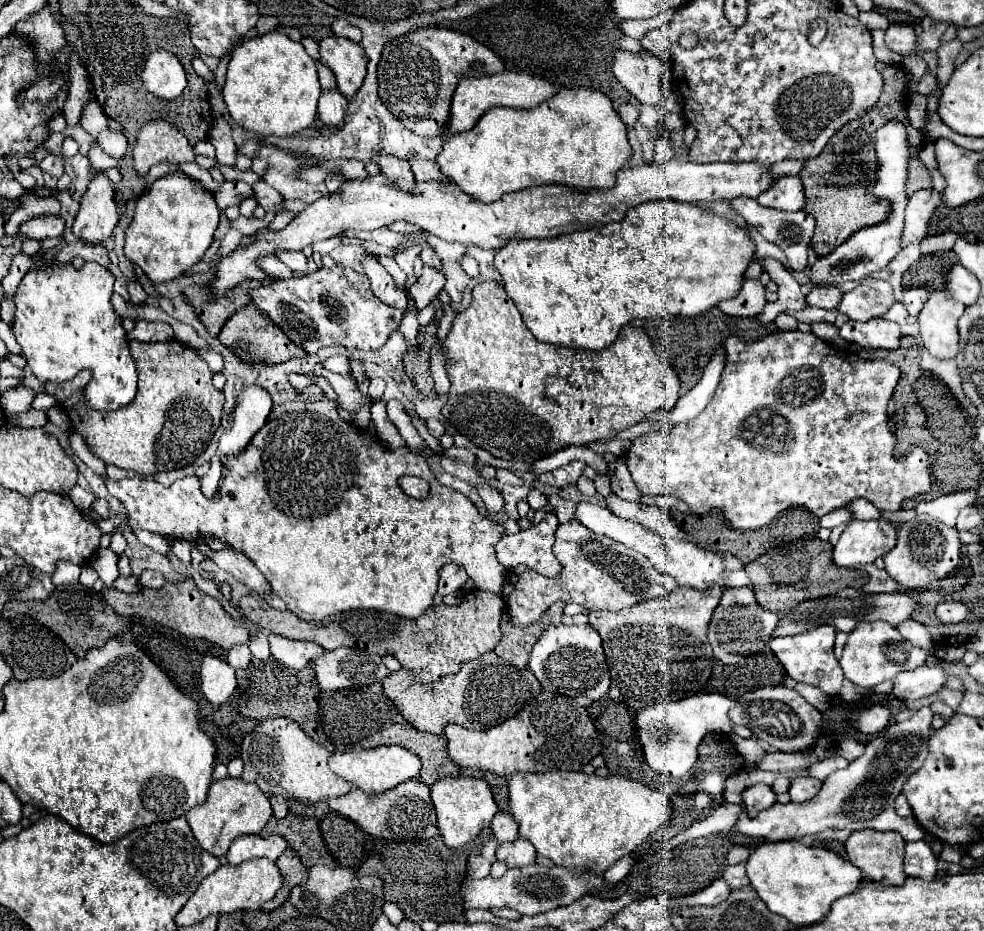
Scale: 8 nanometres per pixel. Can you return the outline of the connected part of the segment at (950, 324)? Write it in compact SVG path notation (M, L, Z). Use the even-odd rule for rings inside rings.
M933 290L925 302L919 324L925 350L933 350L937 358L953 358L959 352L957 320L965 306L949 294L949 290Z

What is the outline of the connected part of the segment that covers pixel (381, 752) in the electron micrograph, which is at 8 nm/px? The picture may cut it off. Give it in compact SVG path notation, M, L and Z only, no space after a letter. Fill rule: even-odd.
M379 746L373 750L363 750L363 752L333 752L329 756L329 768L349 780L351 784L355 784L357 788L361 788L363 792L369 794L377 794L377 792L385 792L405 780L417 778L419 770L421 770L421 762L419 758L409 752L403 746Z

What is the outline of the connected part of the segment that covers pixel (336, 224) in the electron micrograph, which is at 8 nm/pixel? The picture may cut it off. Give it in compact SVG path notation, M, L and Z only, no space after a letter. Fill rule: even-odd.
M671 158L665 164L643 164L637 168L625 168L617 174L617 186L609 190L589 190L589 192L577 192L567 186L537 186L527 188L511 194L503 194L501 200L493 204L477 202L475 198L469 198L469 194L461 192L457 186L449 186L443 182L417 182L411 190L401 190L399 186L391 184L383 174L367 176L363 180L347 180L341 190L337 190L331 196L319 198L311 206L307 206L299 216L295 216L283 230L271 232L267 228L259 230L255 236L255 242L247 250L235 250L229 256L221 258L217 266L217 280L211 284L211 290L215 294L227 294L233 286L239 282L253 278L263 280L265 274L255 266L255 260L263 254L275 254L277 248L287 250L303 250L305 246L313 246L321 240L327 240L329 236L339 236L345 230L375 230L381 226L387 226L391 222L407 222L415 224L427 234L439 236L447 242L461 242L461 244L477 244L481 248L503 248L509 240L525 240L525 238L555 238L561 234L569 234L575 230L587 230L593 226L609 224L609 222L621 222L625 218L625 212L637 204L649 202L649 200L677 200L677 202L707 202L707 200L735 200L735 198L757 198L763 194L769 186L773 186L771 166L763 166L757 162L715 162L715 164L697 164L697 162L685 162L681 158Z

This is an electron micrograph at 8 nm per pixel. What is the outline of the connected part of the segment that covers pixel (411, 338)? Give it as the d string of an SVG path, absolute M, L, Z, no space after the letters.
M419 310L409 312L409 314L403 318L401 326L399 326L399 332L403 332L405 344L407 344L409 348L417 344L417 332L419 332L419 322L417 322L417 318L415 318L415 316L417 316L417 312L419 312Z

